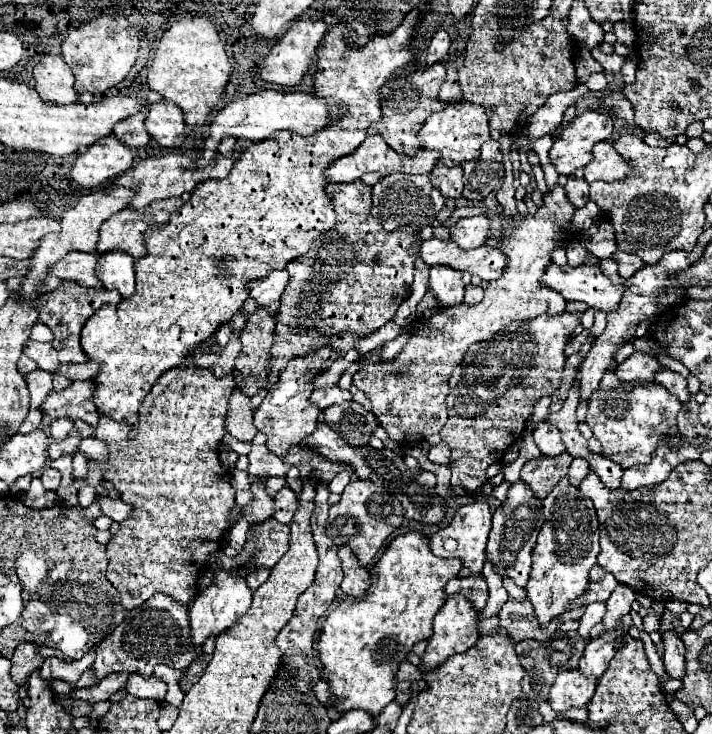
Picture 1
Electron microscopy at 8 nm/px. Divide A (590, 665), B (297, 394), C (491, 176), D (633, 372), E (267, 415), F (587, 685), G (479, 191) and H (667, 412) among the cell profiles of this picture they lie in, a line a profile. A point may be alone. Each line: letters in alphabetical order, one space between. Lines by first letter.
A
B E
C G
D
F
H

